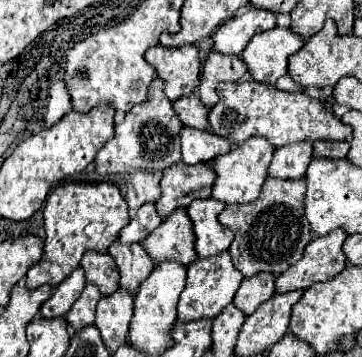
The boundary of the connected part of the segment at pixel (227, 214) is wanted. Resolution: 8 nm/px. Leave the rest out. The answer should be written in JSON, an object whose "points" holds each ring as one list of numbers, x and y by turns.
{"points":[[269,176,263,184,261,196,255,202,233,204,233,206,227,206,219,214,219,222,225,224,227,228,231,228,231,232,235,234,235,240,229,246,229,254,231,254,235,268,243,276,253,276,257,272,271,272,271,274,279,276,289,266,293,266,297,260,301,260,305,246,311,242,311,228,309,228,309,220,305,220,305,210,301,208,301,200,305,200,305,180,303,178,299,178,299,180,277,180,277,178]]}

